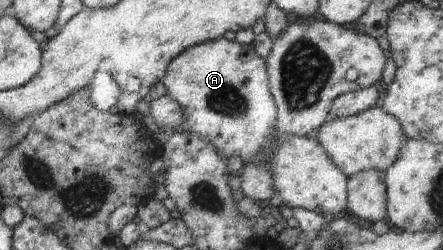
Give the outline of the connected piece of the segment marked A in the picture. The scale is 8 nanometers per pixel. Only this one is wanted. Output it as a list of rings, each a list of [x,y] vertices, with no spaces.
[[[225,38],[188,48],[182,55],[171,60],[162,83],[168,89],[168,96],[177,100],[186,113],[183,124],[179,124],[175,131],[195,132],[203,136],[203,140],[215,144],[223,157],[239,156],[243,167],[265,162],[273,174],[273,186],[286,208],[303,208],[329,218],[337,218],[348,210],[349,177],[327,156],[326,149],[316,138],[277,134],[278,105],[270,89],[267,64],[253,44],[243,45]]]

